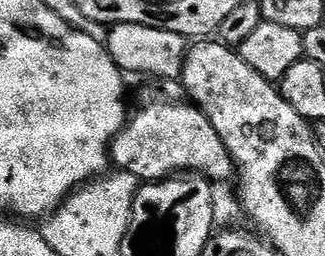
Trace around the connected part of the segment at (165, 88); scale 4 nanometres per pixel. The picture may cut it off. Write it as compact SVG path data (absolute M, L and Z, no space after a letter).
M150 81L145 85L138 95L138 108L133 108L126 126L110 145L113 166L135 181L168 179L175 173L193 173L215 184L233 180L234 159L208 117L190 102L181 82Z

